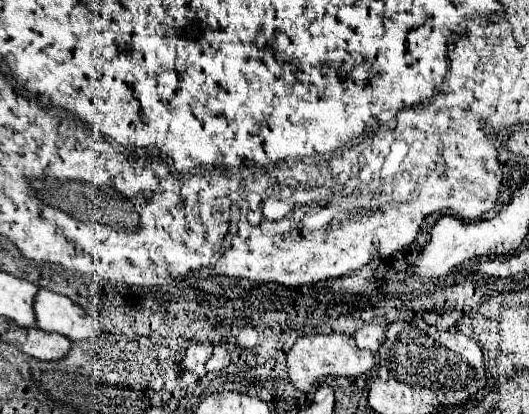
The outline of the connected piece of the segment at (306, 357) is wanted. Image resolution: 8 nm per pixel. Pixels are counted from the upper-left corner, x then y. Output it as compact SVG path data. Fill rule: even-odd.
M328 334L328 336L304 336L298 338L292 346L292 350L288 352L288 374L292 384L302 390L302 392L310 392L312 386L320 380L320 378L336 378L336 376L362 376L370 370L374 370L376 366L376 358L370 350L360 350L354 342L352 336L346 334Z

